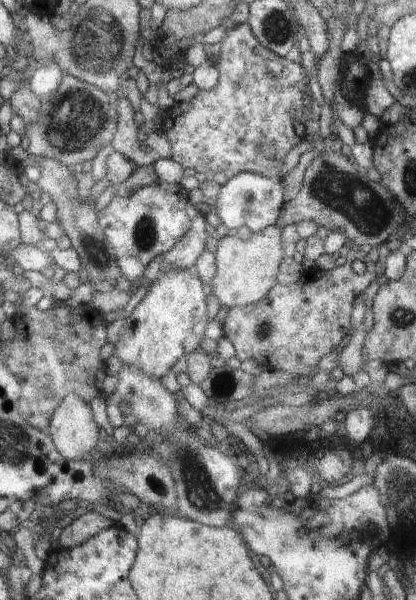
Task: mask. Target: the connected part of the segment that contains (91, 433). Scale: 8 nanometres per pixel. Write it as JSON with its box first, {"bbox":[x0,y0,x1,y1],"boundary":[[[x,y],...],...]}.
{"bbox":[50,394,100,460],"boundary":[[[71,394],[53,416],[50,435],[66,460],[88,459],[98,441],[100,425],[96,423],[96,409],[79,394]]]}

